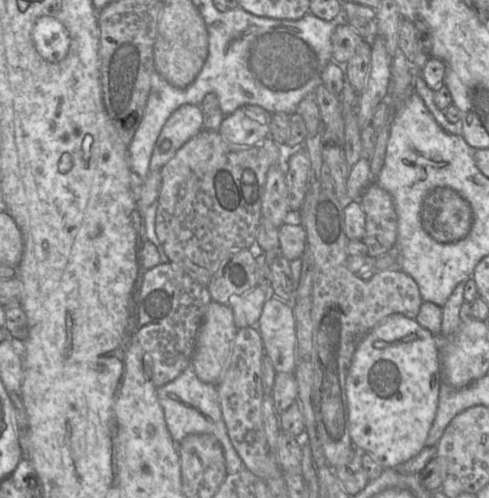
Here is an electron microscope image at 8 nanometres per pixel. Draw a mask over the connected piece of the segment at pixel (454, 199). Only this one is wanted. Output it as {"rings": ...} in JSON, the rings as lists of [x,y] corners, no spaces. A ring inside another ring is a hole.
{"rings":[[[437,187],[423,201],[422,227],[437,242],[451,243],[465,238],[472,222],[469,203],[451,188]]]}

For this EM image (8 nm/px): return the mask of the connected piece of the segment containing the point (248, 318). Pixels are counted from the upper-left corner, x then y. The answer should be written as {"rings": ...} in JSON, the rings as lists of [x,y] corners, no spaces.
{"rings":[[[256,286],[246,294],[232,297],[228,305],[233,310],[236,327],[257,326],[266,300],[274,295],[273,289]]]}

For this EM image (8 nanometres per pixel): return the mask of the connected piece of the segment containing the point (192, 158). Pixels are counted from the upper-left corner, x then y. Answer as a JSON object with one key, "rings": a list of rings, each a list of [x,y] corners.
{"rings":[[[201,130],[197,135],[186,142],[160,170],[162,185],[159,193],[158,208],[156,212],[155,231],[162,244],[166,255],[171,263],[179,266],[185,273],[198,283],[208,286],[211,277],[217,271],[220,264],[230,255],[241,250],[256,251],[256,238],[258,228],[262,218],[262,202],[264,197],[265,183],[267,172],[275,164],[284,161],[284,150],[271,137],[266,138],[262,142],[254,146],[239,145],[224,139],[219,132]]]}

